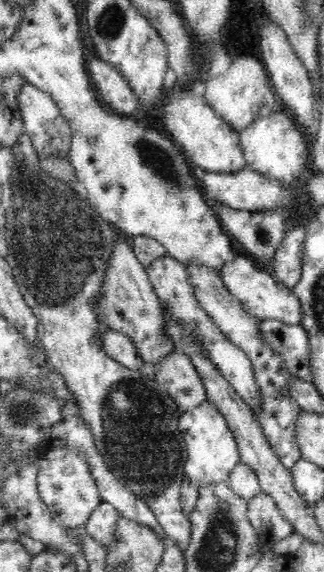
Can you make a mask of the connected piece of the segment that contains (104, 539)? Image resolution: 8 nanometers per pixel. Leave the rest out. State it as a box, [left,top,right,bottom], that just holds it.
[86,502,121,551]

